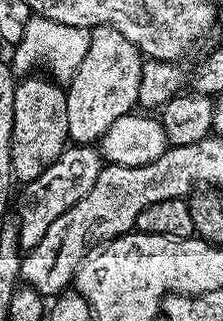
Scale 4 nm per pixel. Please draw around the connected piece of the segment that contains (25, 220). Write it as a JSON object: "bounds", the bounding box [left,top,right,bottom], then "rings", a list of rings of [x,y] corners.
{"bounds":[16,144,104,251],"rings":[[[74,144],[62,151],[62,155],[36,180],[25,183],[21,187],[22,195],[17,195],[16,206],[18,202],[18,211],[16,217],[18,220],[18,239],[22,245],[23,251],[31,250],[40,240],[44,240],[44,232],[48,232],[48,227],[52,225],[52,220],[64,216],[72,204],[76,204],[96,184],[96,176],[100,176],[104,165],[104,159],[97,149],[90,144]]]}

